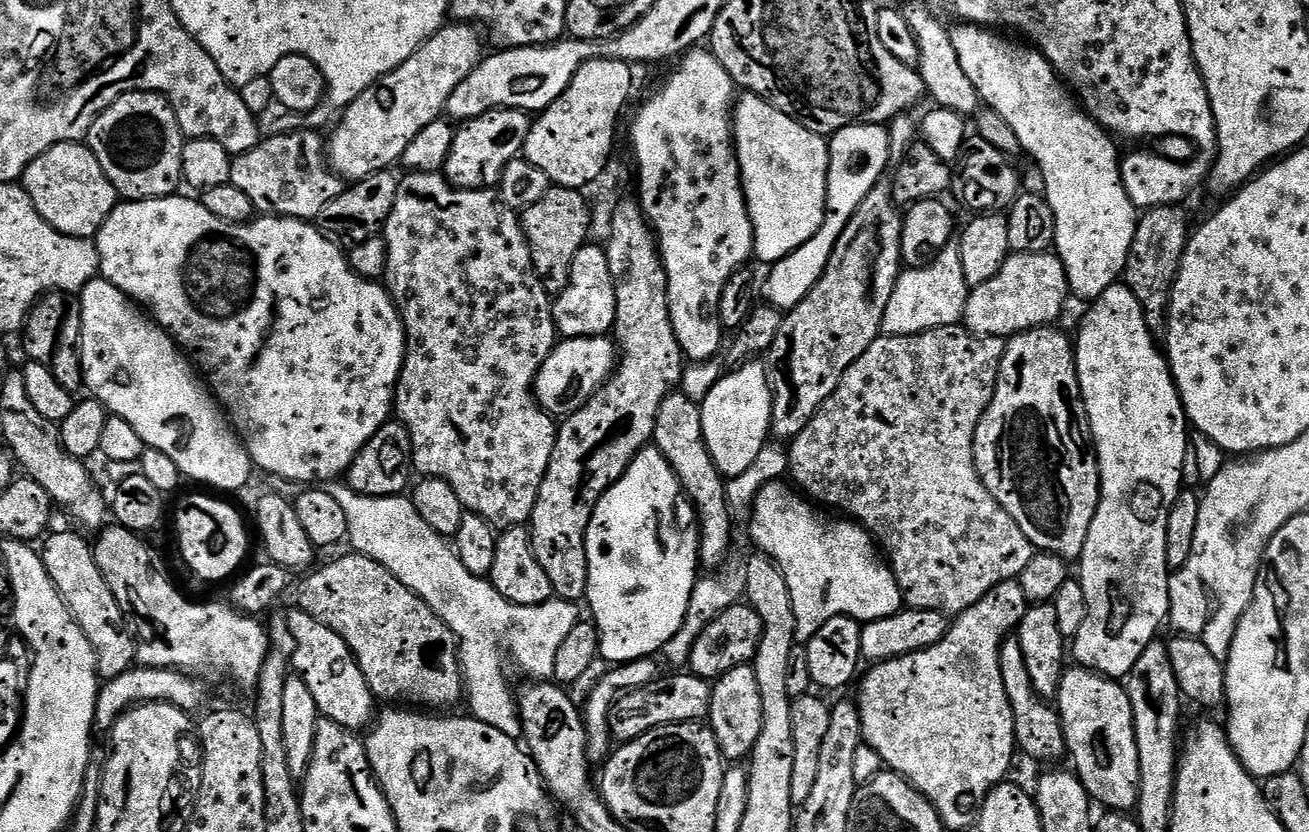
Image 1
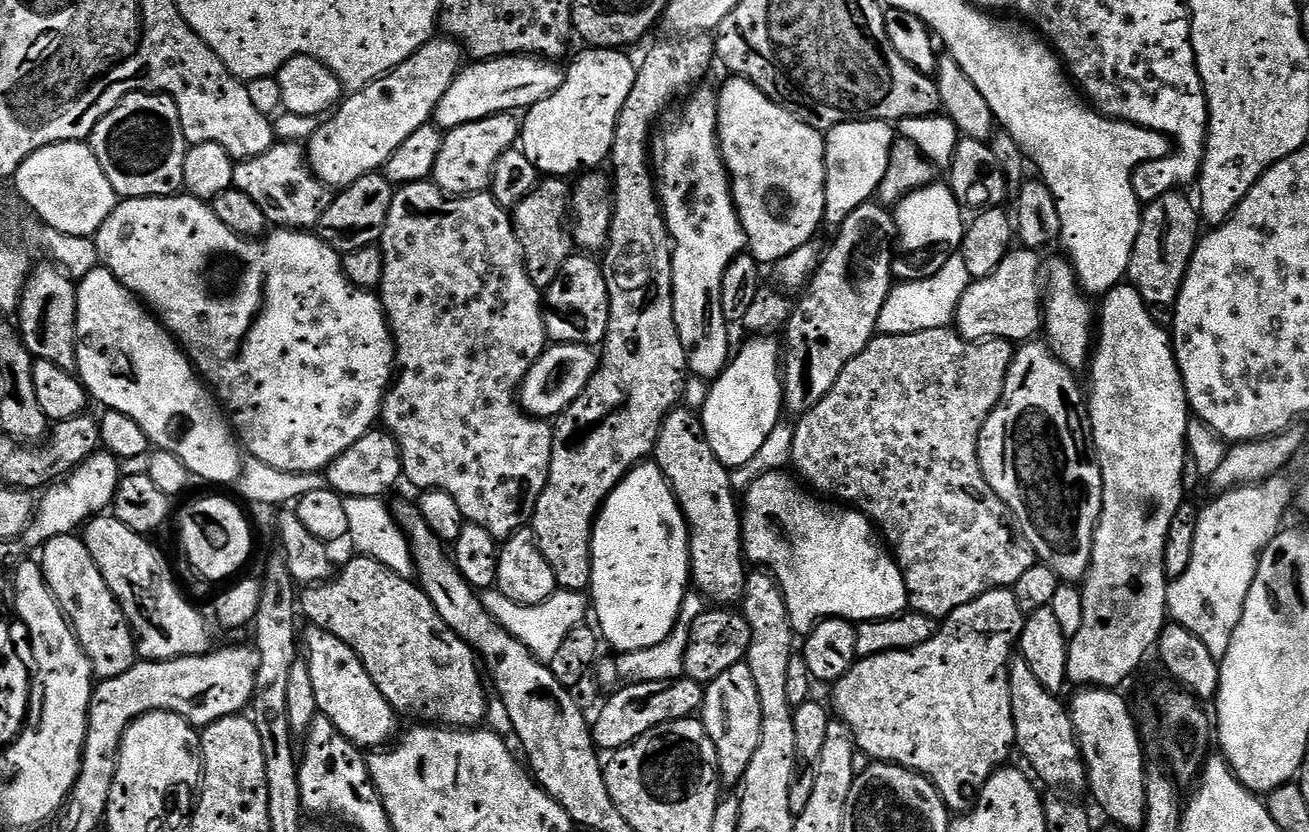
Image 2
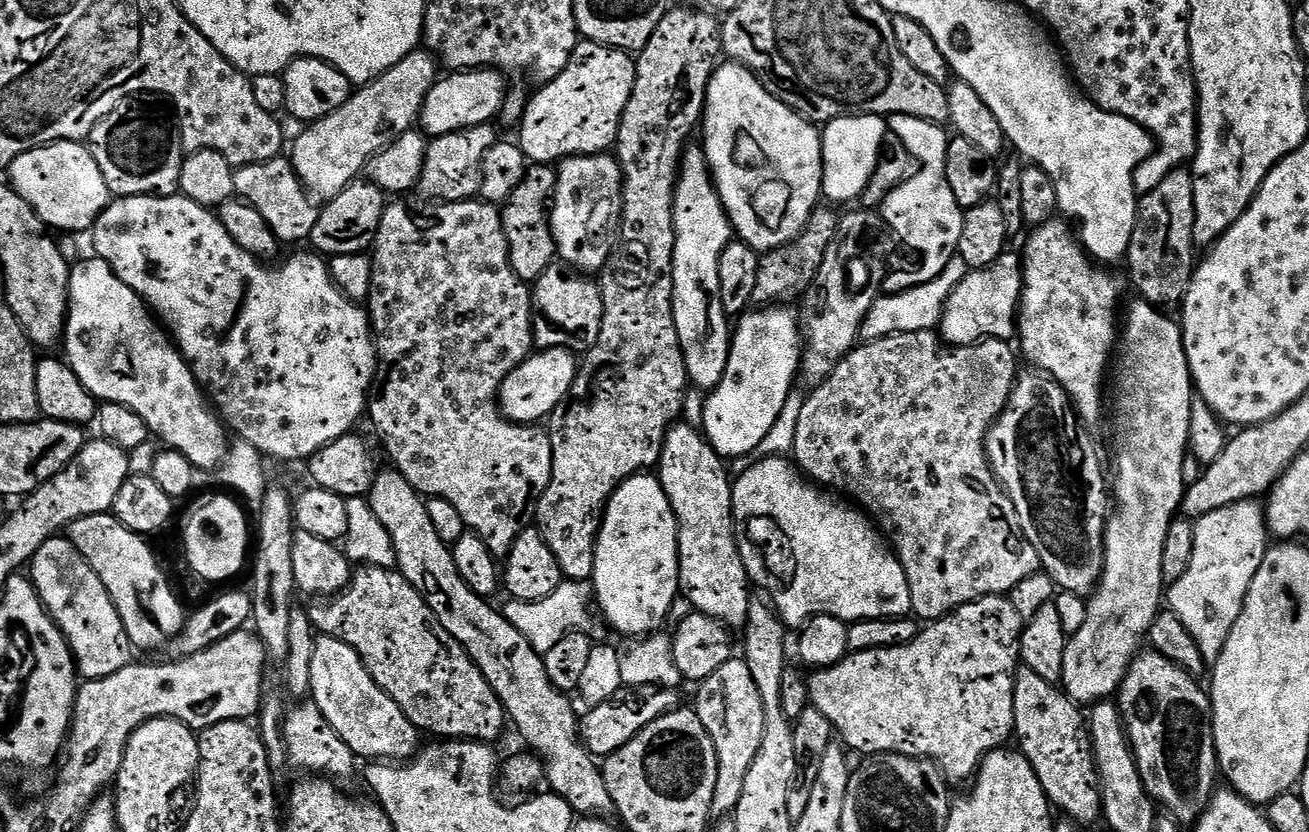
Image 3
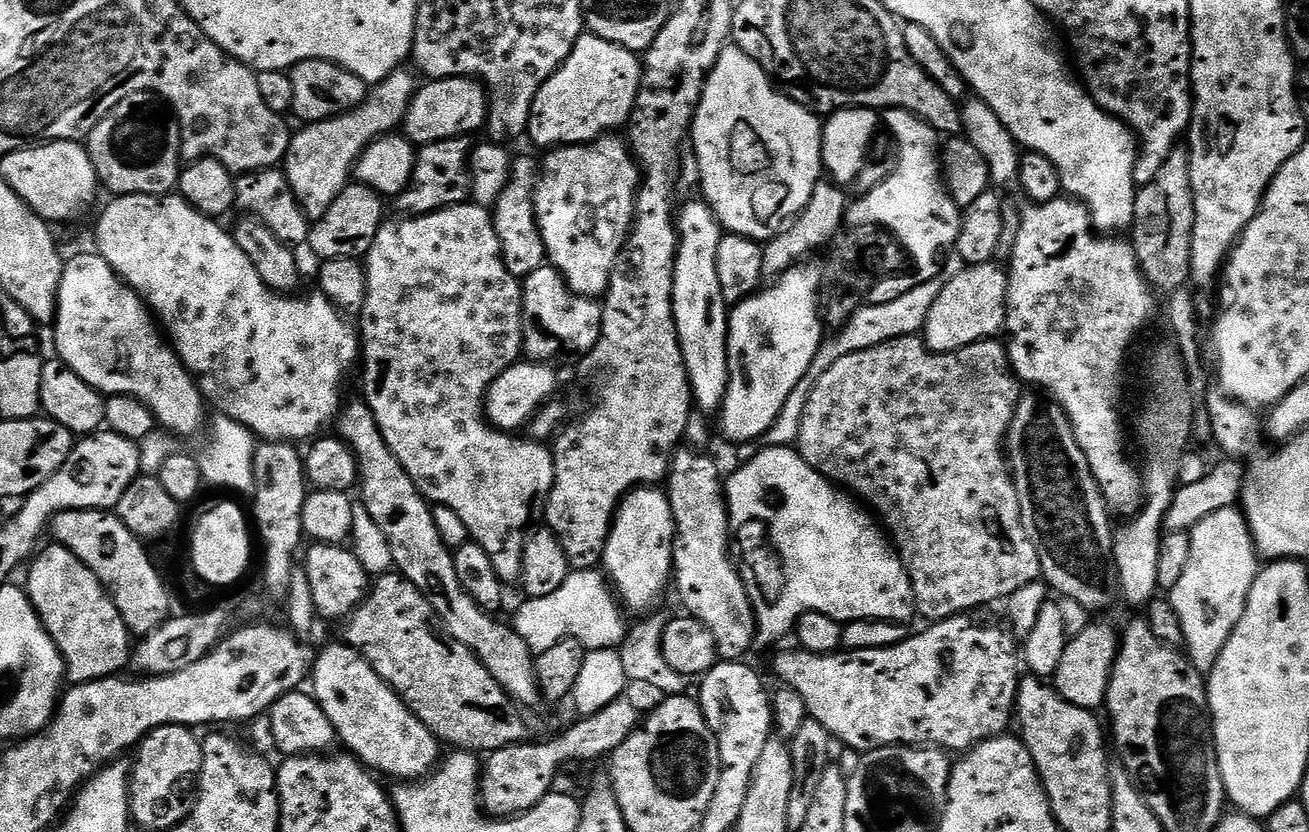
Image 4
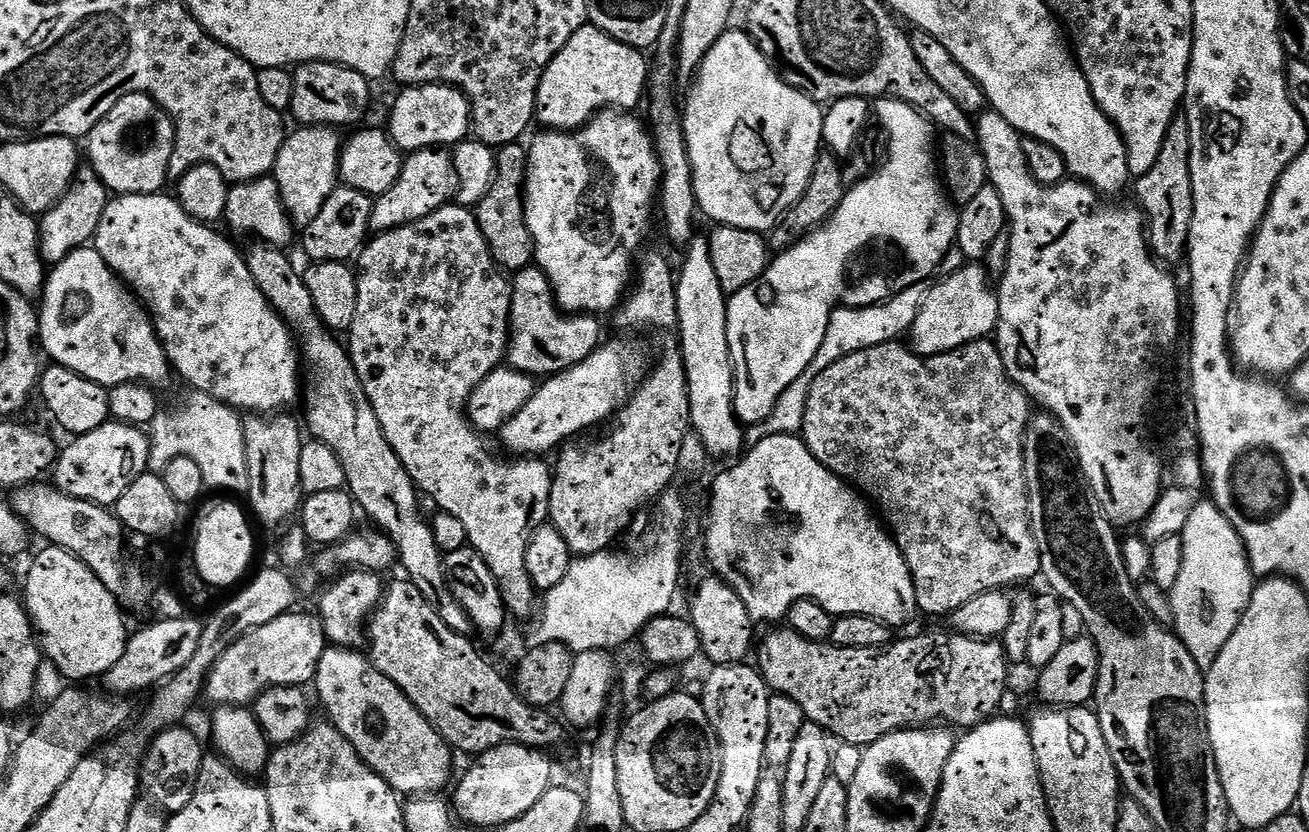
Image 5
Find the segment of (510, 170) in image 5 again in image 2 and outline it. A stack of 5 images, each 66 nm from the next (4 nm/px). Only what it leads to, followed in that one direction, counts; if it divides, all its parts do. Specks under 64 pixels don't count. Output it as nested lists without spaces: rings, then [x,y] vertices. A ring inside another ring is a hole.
[[[544,178],[535,190],[526,194],[518,206],[511,209],[514,234],[522,245],[526,270],[534,286],[546,290],[558,278],[568,256],[573,255],[574,241],[570,231],[570,184],[564,178]]]

